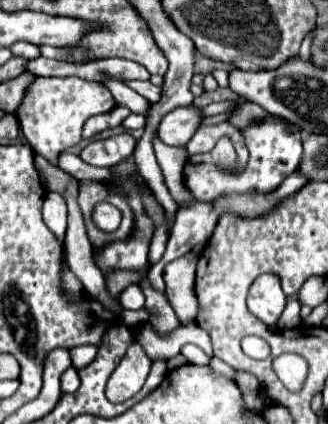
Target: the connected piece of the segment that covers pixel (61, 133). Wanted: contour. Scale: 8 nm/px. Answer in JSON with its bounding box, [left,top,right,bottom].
[17,77,115,165]

